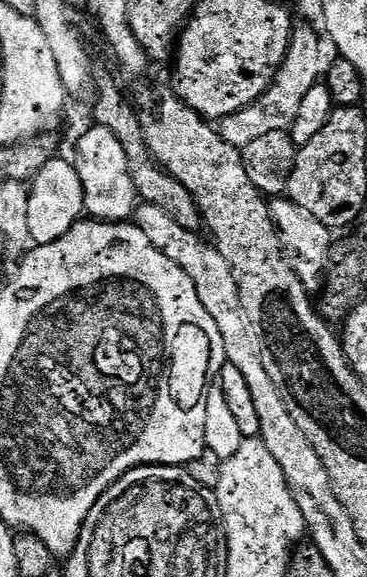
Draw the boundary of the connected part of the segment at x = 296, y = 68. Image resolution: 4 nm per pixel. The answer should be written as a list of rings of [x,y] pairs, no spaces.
[[[295,27],[290,36],[288,54],[284,58],[282,67],[274,75],[274,82],[268,86],[268,90],[255,104],[241,108],[236,114],[226,116],[220,122],[222,137],[232,146],[243,148],[248,142],[253,142],[263,134],[269,134],[272,130],[284,130],[289,132],[292,122],[296,122],[296,114],[300,111],[300,105],[304,102],[308,90],[312,90],[323,79],[324,60],[322,64],[322,44],[318,36],[310,28]]]

